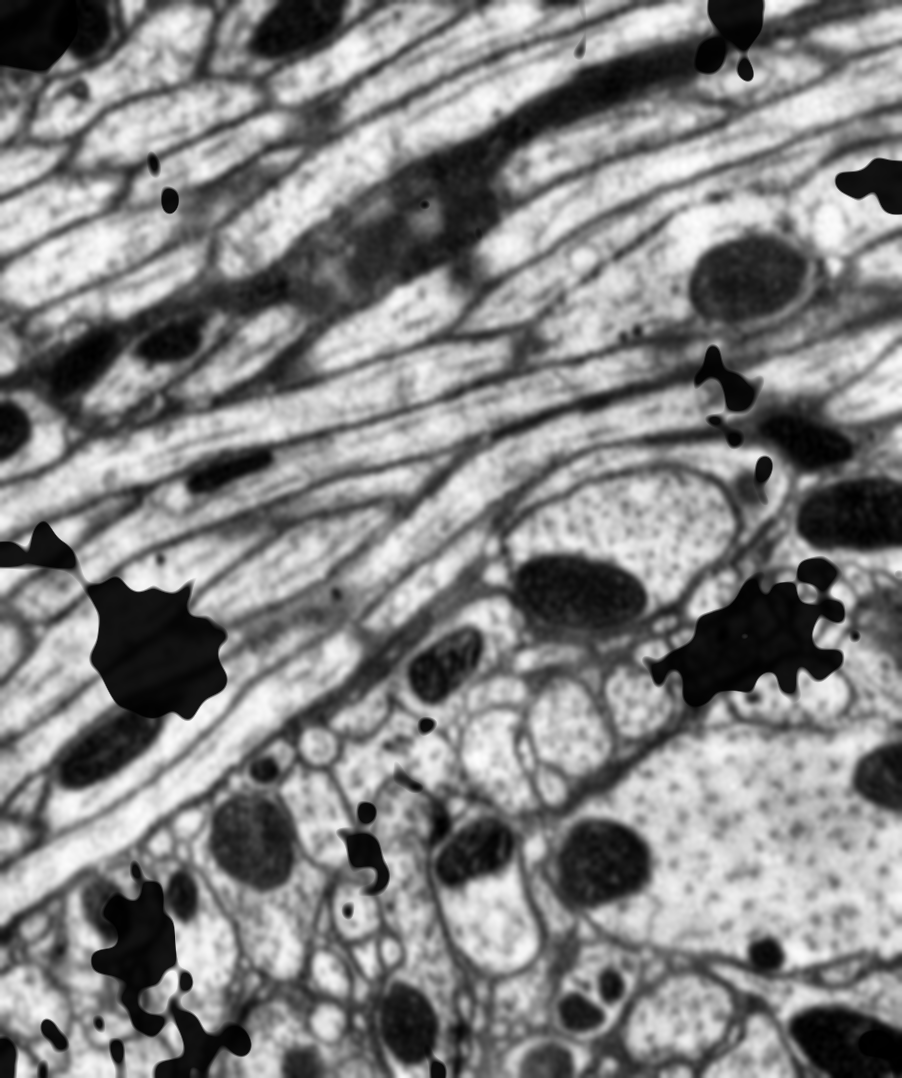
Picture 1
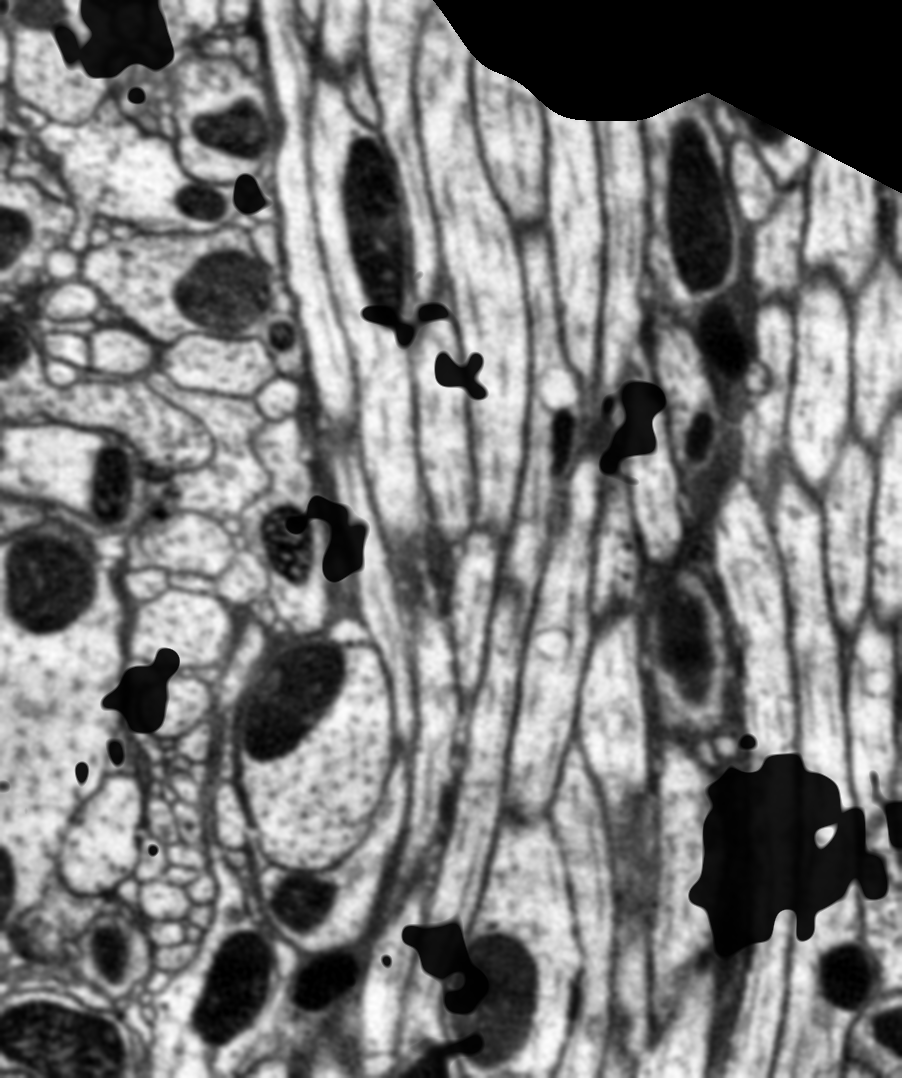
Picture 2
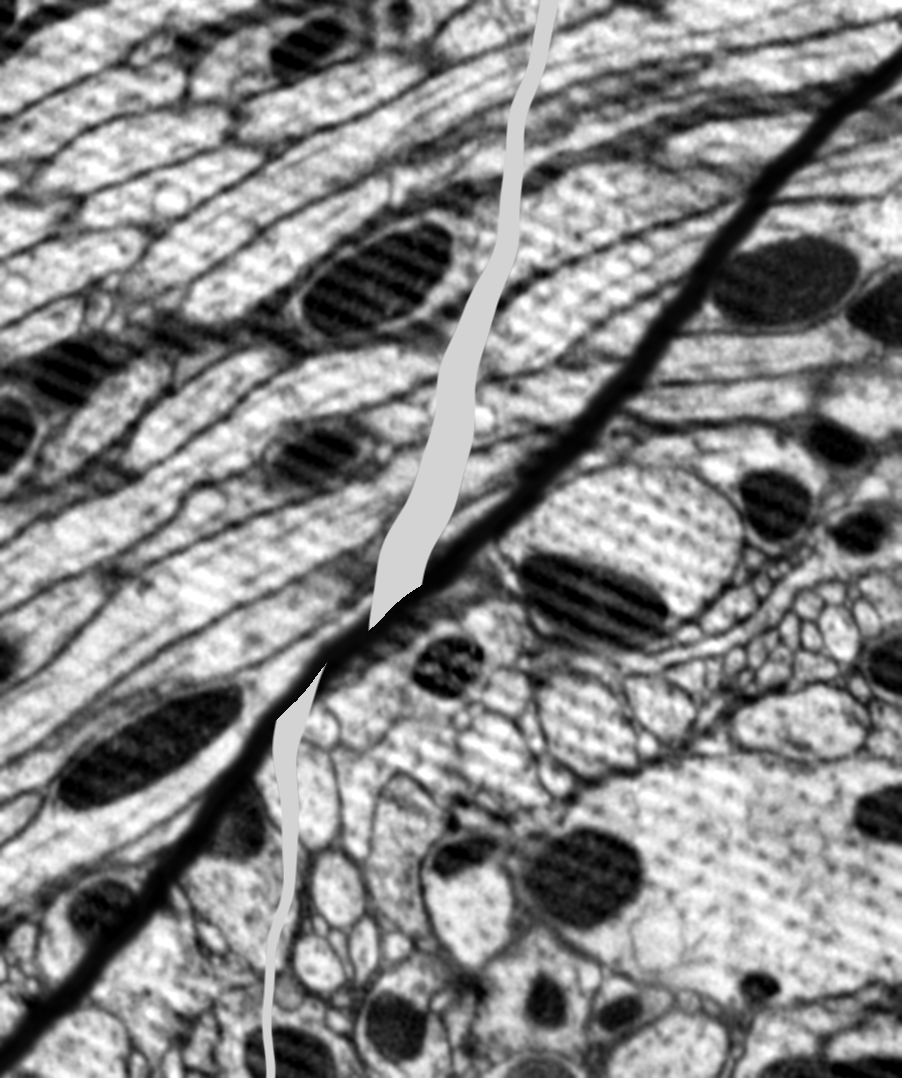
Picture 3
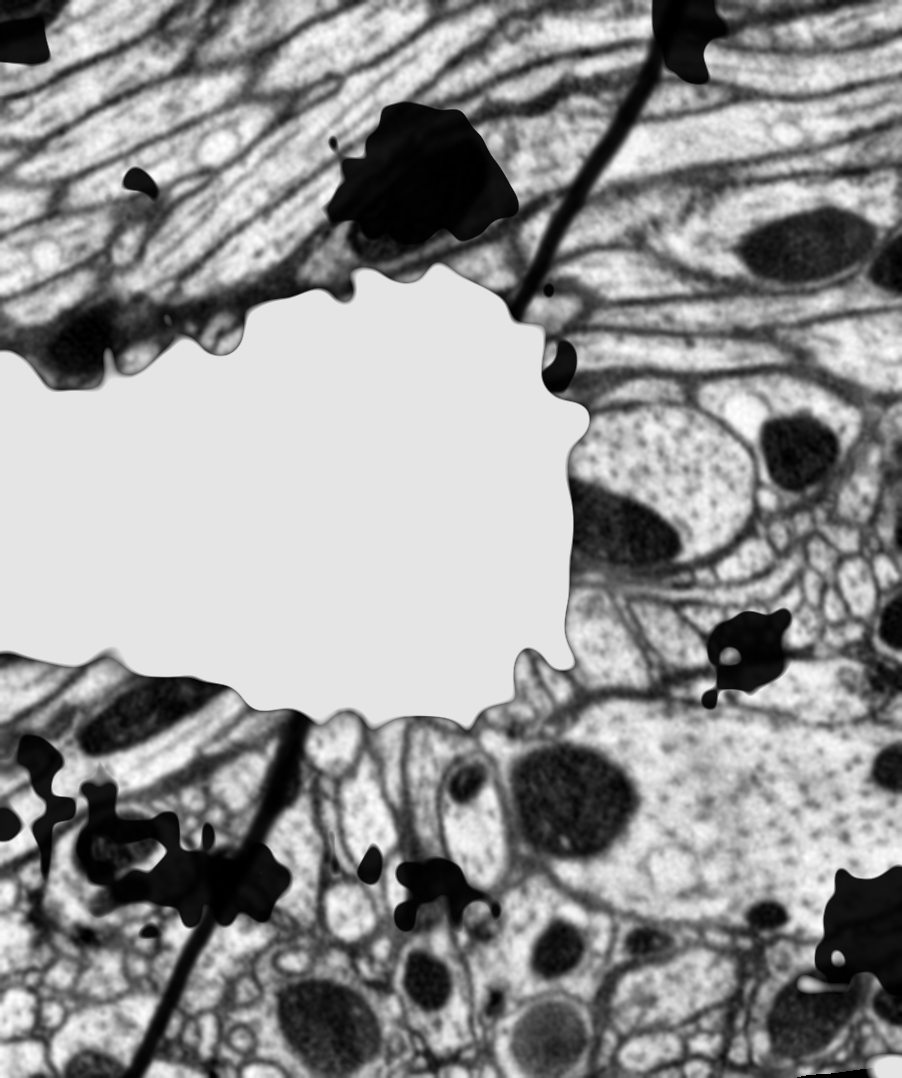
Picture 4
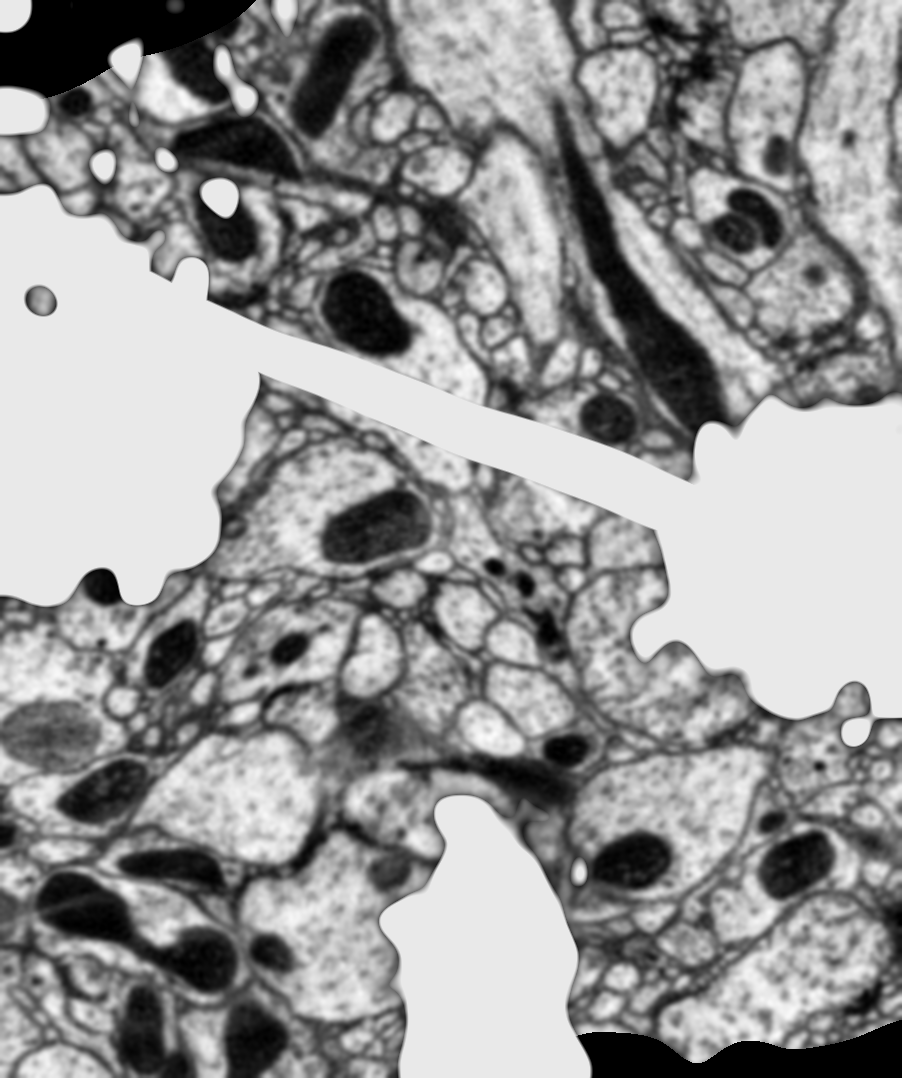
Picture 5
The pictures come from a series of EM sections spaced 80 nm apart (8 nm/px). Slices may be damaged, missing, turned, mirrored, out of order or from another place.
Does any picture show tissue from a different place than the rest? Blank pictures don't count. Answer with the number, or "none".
5

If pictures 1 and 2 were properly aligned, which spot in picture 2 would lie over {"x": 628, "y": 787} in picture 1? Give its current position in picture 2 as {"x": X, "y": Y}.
{"x": 98, "y": 653}

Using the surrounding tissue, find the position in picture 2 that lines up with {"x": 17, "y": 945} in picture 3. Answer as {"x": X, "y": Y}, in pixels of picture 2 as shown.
{"x": 244, "y": 37}

